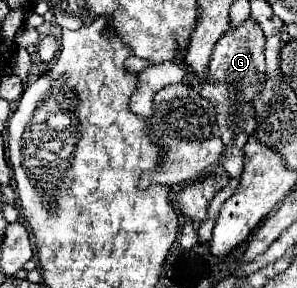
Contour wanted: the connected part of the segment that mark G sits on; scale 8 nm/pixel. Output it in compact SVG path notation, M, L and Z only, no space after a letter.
M247 19L243 25L239 25L235 31L227 31L215 45L207 79L203 85L197 85L197 91L209 99L215 105L217 111L217 125L221 133L221 141L225 145L223 151L223 169L229 179L239 179L243 169L243 147L249 139L249 135L255 131L255 109L251 105L253 97L259 93L263 83L263 69L265 69L265 55L263 55L265 35L257 21Z

